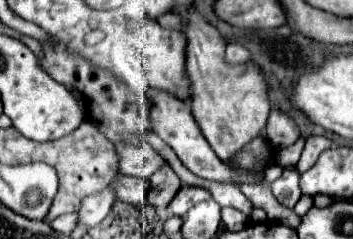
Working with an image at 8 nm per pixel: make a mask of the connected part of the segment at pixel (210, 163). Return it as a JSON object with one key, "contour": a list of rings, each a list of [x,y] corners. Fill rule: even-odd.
{"contour":[[[148,90],[146,98],[150,100],[150,122],[152,122],[152,130],[156,136],[160,136],[180,158],[180,162],[184,162],[184,166],[194,172],[196,176],[202,178],[210,178],[210,180],[218,180],[218,182],[234,182],[234,180],[242,180],[242,182],[252,182],[252,178],[248,174],[236,174],[232,172],[228,166],[222,164],[222,160],[214,154],[214,150],[210,148],[210,144],[204,140],[204,136],[200,136],[200,128],[196,124],[196,120],[192,120],[192,108],[188,108],[188,102],[182,102],[166,92],[158,92],[158,90]]]}

